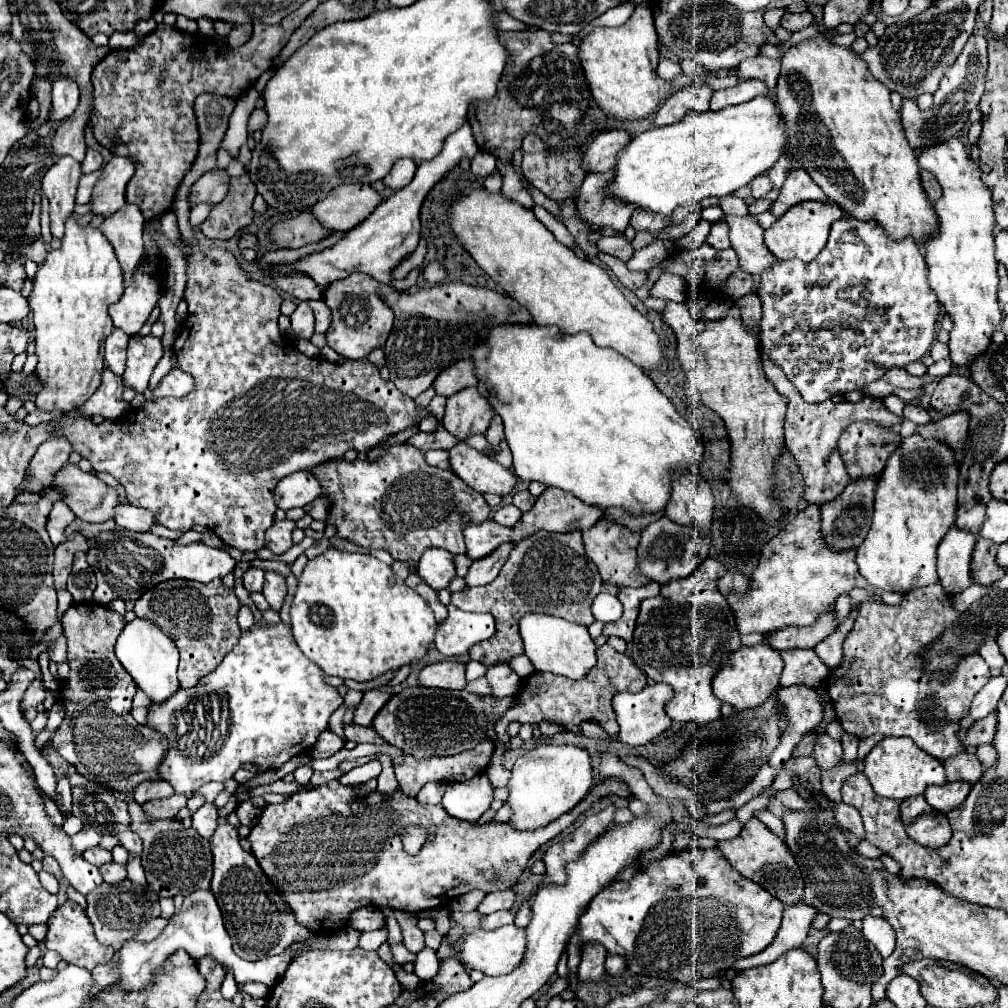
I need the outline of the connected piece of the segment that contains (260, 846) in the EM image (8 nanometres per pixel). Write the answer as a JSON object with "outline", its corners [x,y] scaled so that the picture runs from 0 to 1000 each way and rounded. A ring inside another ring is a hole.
{"outline":[[[605,771],[605,773],[601,773],[597,779],[589,781],[589,783],[583,787],[583,791],[581,791],[577,797],[573,797],[573,801],[569,801],[567,805],[563,805],[560,811],[548,814],[544,820],[538,820],[538,822],[532,822],[532,824],[508,824],[508,820],[504,820],[502,816],[472,818],[472,816],[460,816],[460,814],[456,814],[456,813],[448,813],[437,799],[425,799],[425,801],[421,801],[421,799],[417,799],[411,791],[401,789],[399,783],[391,785],[389,789],[379,789],[377,785],[369,785],[369,789],[365,789],[365,787],[363,787],[363,789],[357,789],[357,787],[355,787],[355,781],[357,781],[357,779],[345,781],[345,779],[339,779],[337,775],[327,775],[325,779],[312,781],[312,783],[308,783],[308,785],[298,787],[298,789],[290,789],[286,795],[282,795],[282,797],[278,797],[278,799],[264,799],[262,805],[258,807],[256,816],[250,820],[250,824],[248,824],[248,828],[246,828],[246,834],[248,834],[248,838],[250,838],[250,846],[252,846],[254,854],[256,854],[256,858],[260,860],[262,868],[264,868],[264,870],[268,872],[268,876],[278,884],[280,892],[284,894],[284,898],[286,898],[288,904],[292,906],[294,916],[298,916],[300,920],[308,922],[308,926],[312,926],[312,928],[333,928],[335,924],[339,924],[339,922],[345,918],[343,912],[347,910],[347,906],[353,904],[353,902],[357,902],[357,900],[363,900],[363,898],[375,898],[375,900],[385,900],[385,902],[415,906],[415,904],[423,904],[423,902],[433,902],[435,898],[440,900],[440,898],[444,898],[450,890],[460,888],[460,886],[464,886],[464,884],[468,884],[468,882],[478,882],[478,884],[486,886],[486,884],[492,884],[492,882],[508,880],[508,878],[512,876],[512,872],[516,870],[516,866],[520,864],[522,854],[526,852],[526,848],[528,848],[536,838],[540,838],[542,834],[546,834],[548,830],[552,830],[554,826],[558,826],[562,820],[565,820],[565,818],[569,816],[569,813],[571,813],[577,805],[581,805],[581,803],[585,801],[587,795],[591,795],[593,791],[599,791],[599,789],[617,789],[617,791],[625,789],[623,779],[619,779],[617,775]],[[407,818],[415,818],[415,820],[419,820],[419,822],[425,824],[425,830],[423,830],[419,842],[415,844],[415,848],[405,848],[405,846],[401,844],[401,838],[399,838],[399,826],[401,826],[401,822],[407,820]]]}

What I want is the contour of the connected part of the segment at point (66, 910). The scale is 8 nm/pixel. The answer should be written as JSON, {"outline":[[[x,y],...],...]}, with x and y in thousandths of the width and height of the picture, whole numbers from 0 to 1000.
{"outline":[[[65,894],[52,906],[52,912],[48,912],[48,928],[44,936],[48,941],[58,943],[63,953],[79,957],[83,961],[93,961],[95,957],[103,957],[109,953],[109,939],[103,939],[101,936],[95,934],[87,910],[73,894]]]}

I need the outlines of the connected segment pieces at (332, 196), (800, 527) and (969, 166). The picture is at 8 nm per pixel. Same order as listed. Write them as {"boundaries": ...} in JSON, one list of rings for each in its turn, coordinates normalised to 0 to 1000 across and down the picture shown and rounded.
{"boundaries":[[[[347,182],[331,186],[321,197],[308,205],[308,211],[327,229],[347,229],[359,221],[379,195],[363,182]]],[[[802,501],[760,539],[756,555],[746,570],[742,590],[724,590],[722,598],[728,602],[730,618],[736,628],[758,630],[780,620],[808,620],[813,610],[825,606],[825,600],[833,590],[841,590],[847,582],[861,582],[849,563],[849,545],[835,549],[823,545],[813,525],[813,503]]],[[[950,136],[917,146],[911,152],[911,162],[929,174],[937,189],[935,197],[927,201],[933,231],[919,241],[917,255],[923,285],[946,320],[942,328],[942,356],[946,362],[960,366],[980,348],[984,330],[994,320],[994,307],[988,295],[990,261],[986,257],[984,193],[972,180],[972,166],[964,162],[960,146]]]]}

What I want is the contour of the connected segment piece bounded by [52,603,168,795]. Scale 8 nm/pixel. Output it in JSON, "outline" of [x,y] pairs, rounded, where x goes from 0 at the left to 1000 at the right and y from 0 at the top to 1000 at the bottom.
{"outline":[[[79,598],[69,600],[69,604],[62,612],[63,632],[67,636],[67,660],[69,670],[60,678],[60,695],[63,699],[63,715],[52,729],[52,741],[77,763],[81,771],[93,775],[105,783],[119,785],[131,789],[133,783],[143,775],[157,775],[157,757],[165,751],[167,739],[165,731],[147,719],[139,719],[129,709],[131,691],[135,689],[135,680],[131,672],[123,666],[119,656],[115,654],[114,640],[117,630],[123,624],[121,610],[113,608],[107,602],[99,602],[95,598]]]}

